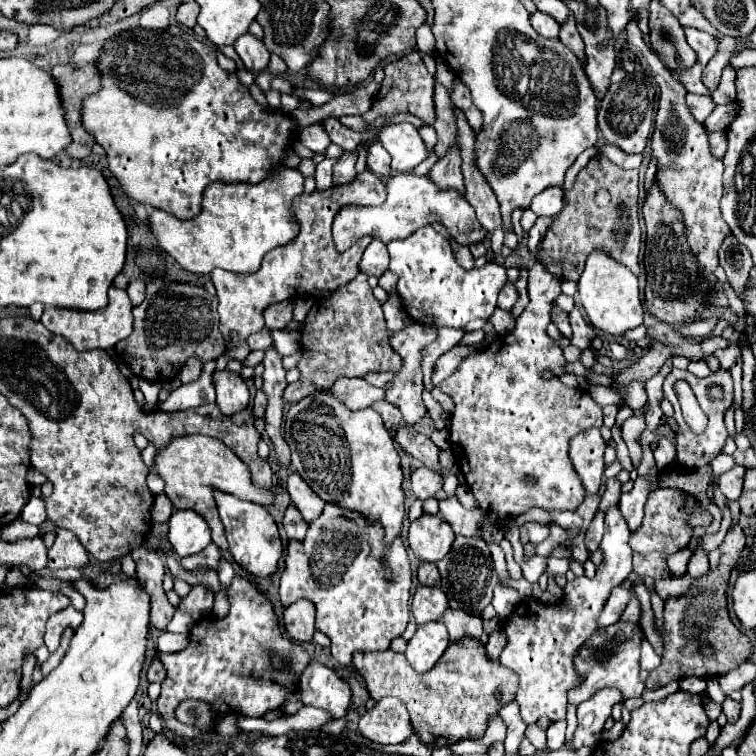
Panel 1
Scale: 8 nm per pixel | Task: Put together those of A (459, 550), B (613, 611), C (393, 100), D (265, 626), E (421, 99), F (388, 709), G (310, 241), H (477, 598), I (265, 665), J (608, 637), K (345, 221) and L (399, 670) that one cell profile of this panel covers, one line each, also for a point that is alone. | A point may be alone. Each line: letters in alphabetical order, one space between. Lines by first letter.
A H
B
C E
D I
F
G
J
K
L

